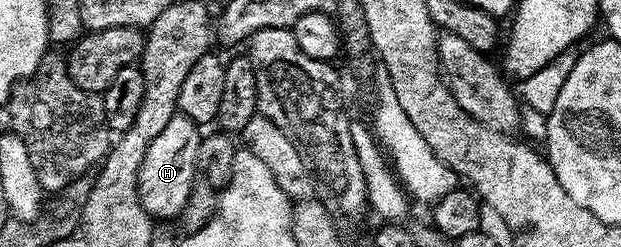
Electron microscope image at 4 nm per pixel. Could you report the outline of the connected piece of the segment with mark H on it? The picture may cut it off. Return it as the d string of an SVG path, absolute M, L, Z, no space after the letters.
M178 114L170 118L162 134L150 142L150 150L146 150L146 158L142 158L142 166L138 170L138 194L144 209L157 221L168 222L179 217L182 206L186 206L186 198L190 198L190 186L196 173L201 139L202 132L198 125L189 116Z

